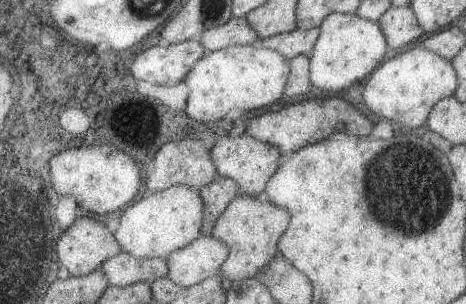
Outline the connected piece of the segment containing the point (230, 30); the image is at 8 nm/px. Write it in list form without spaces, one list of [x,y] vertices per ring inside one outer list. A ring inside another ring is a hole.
[[[233,17],[227,24],[206,30],[198,39],[208,52],[215,52],[235,45],[251,45],[260,42],[257,30],[247,17]]]

